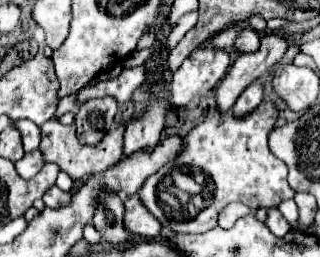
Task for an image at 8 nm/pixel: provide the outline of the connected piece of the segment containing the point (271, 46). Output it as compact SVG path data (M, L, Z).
M264 34L260 40L260 48L256 52L250 54L240 54L232 64L230 70L226 74L226 78L222 78L222 82L216 88L216 106L226 112L234 106L236 98L242 94L242 90L266 76L270 72L270 68L282 60L282 56L288 50L288 40L284 36L278 34Z

